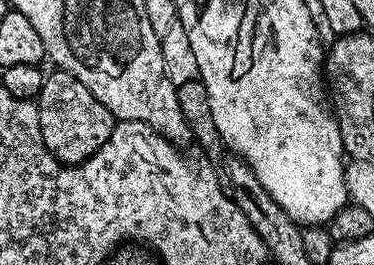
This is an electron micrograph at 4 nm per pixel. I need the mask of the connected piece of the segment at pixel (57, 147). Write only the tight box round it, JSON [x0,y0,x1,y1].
[36,70,116,165]

